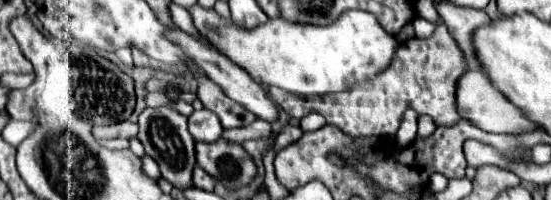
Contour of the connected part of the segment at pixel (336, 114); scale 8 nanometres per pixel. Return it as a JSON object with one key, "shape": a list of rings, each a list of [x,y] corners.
{"shape":[[[439,23],[435,27],[435,55],[427,55],[427,59],[411,59],[411,61],[395,61],[387,71],[377,75],[377,85],[365,87],[355,85],[343,93],[331,93],[321,97],[299,97],[277,87],[269,89],[269,97],[289,115],[301,119],[309,113],[321,113],[327,123],[339,127],[343,133],[351,137],[383,137],[395,135],[401,123],[401,115],[407,107],[415,109],[419,115],[433,117],[435,125],[455,125],[461,117],[456,110],[456,85],[459,78],[468,71],[467,63],[463,63],[463,51],[451,39],[447,27]]]}

